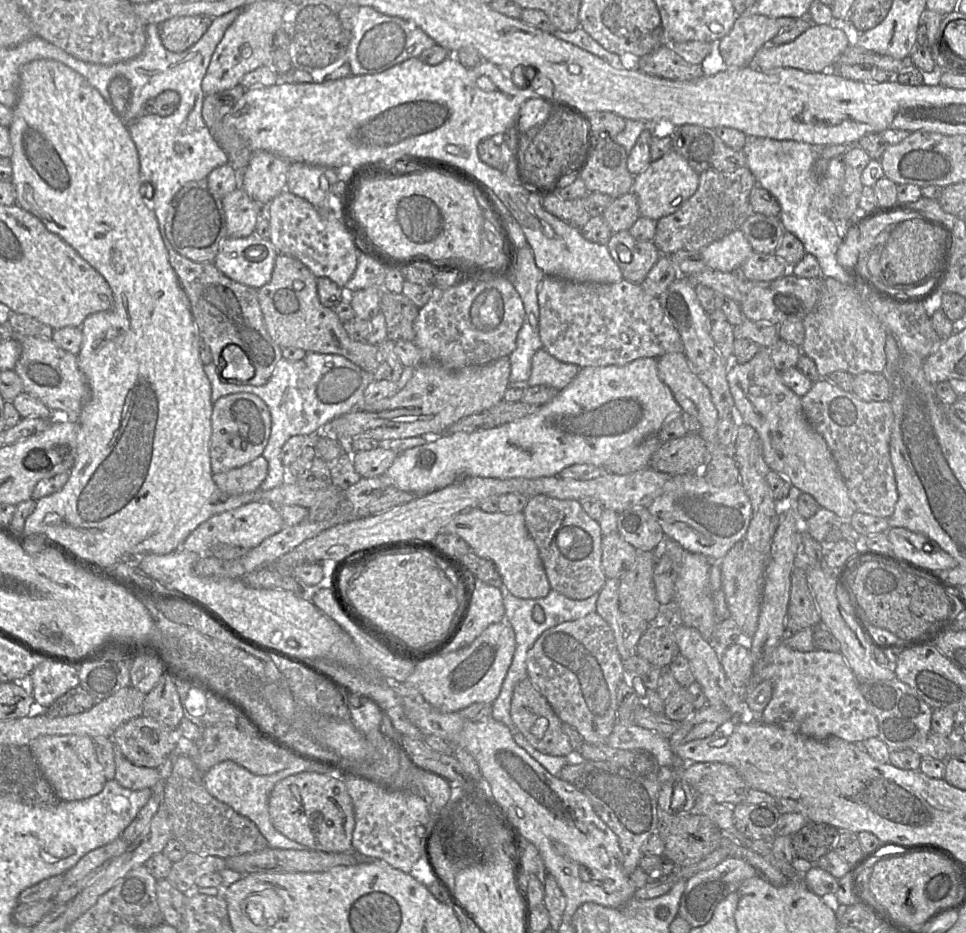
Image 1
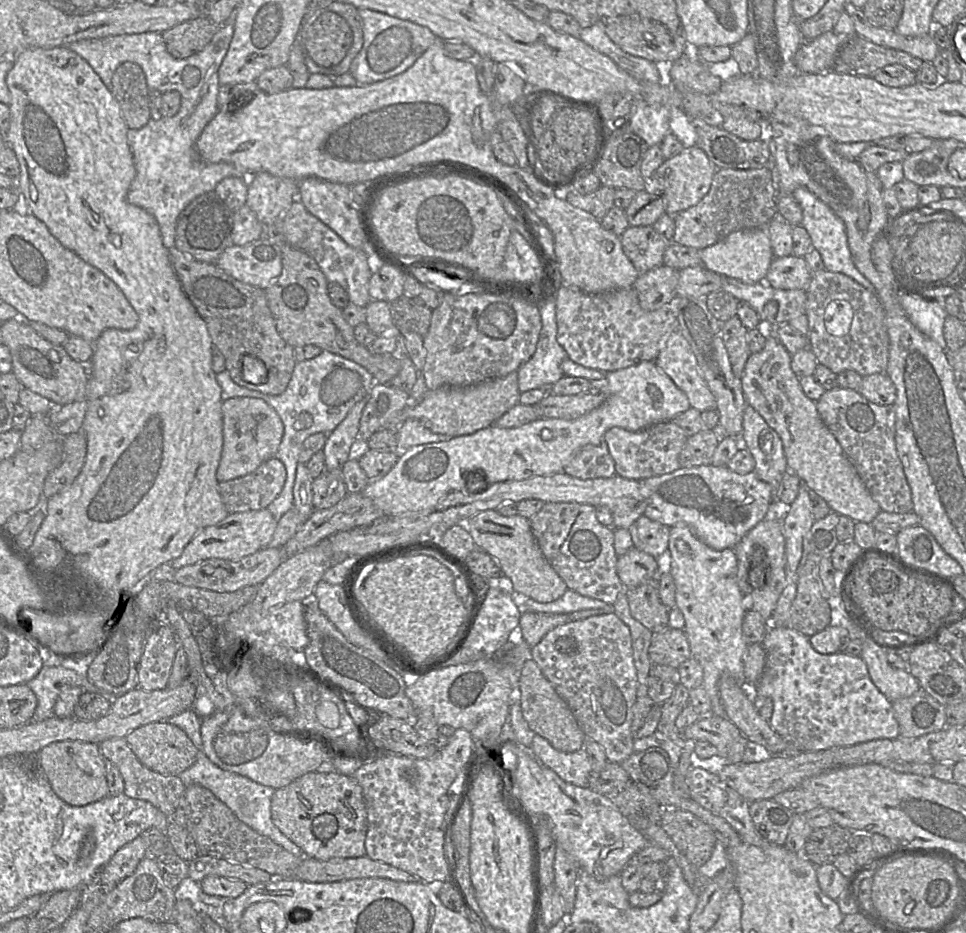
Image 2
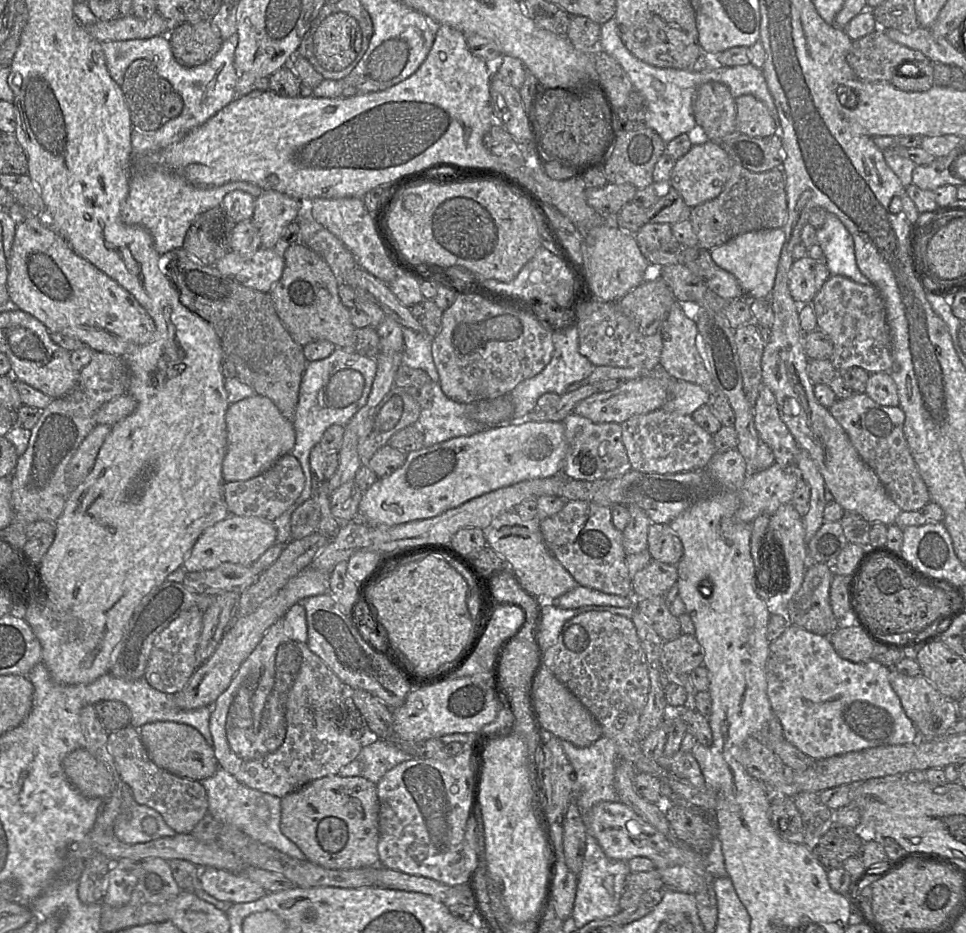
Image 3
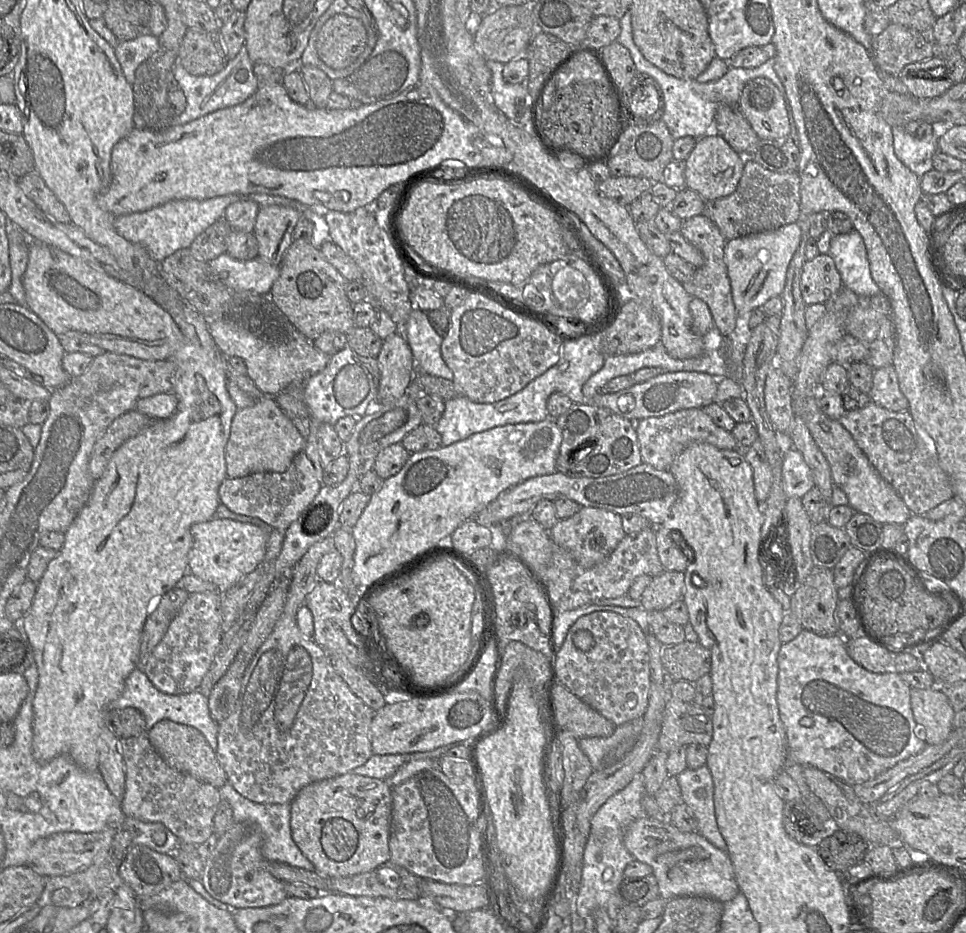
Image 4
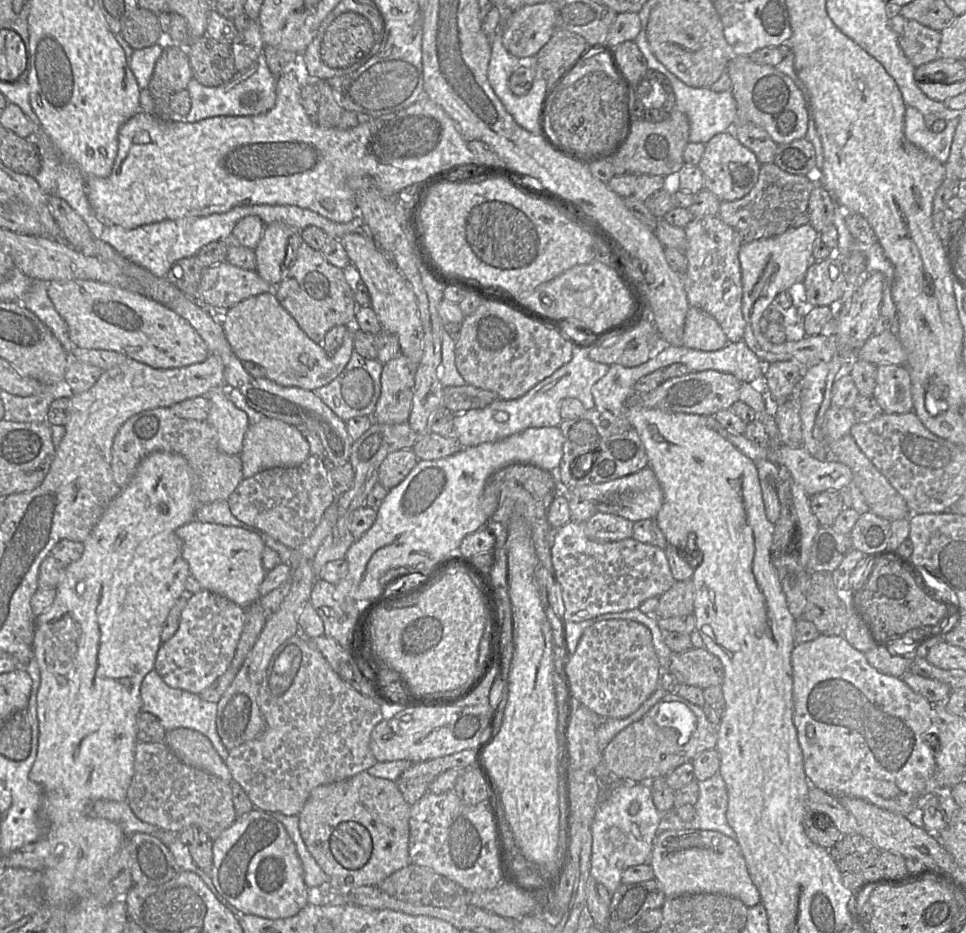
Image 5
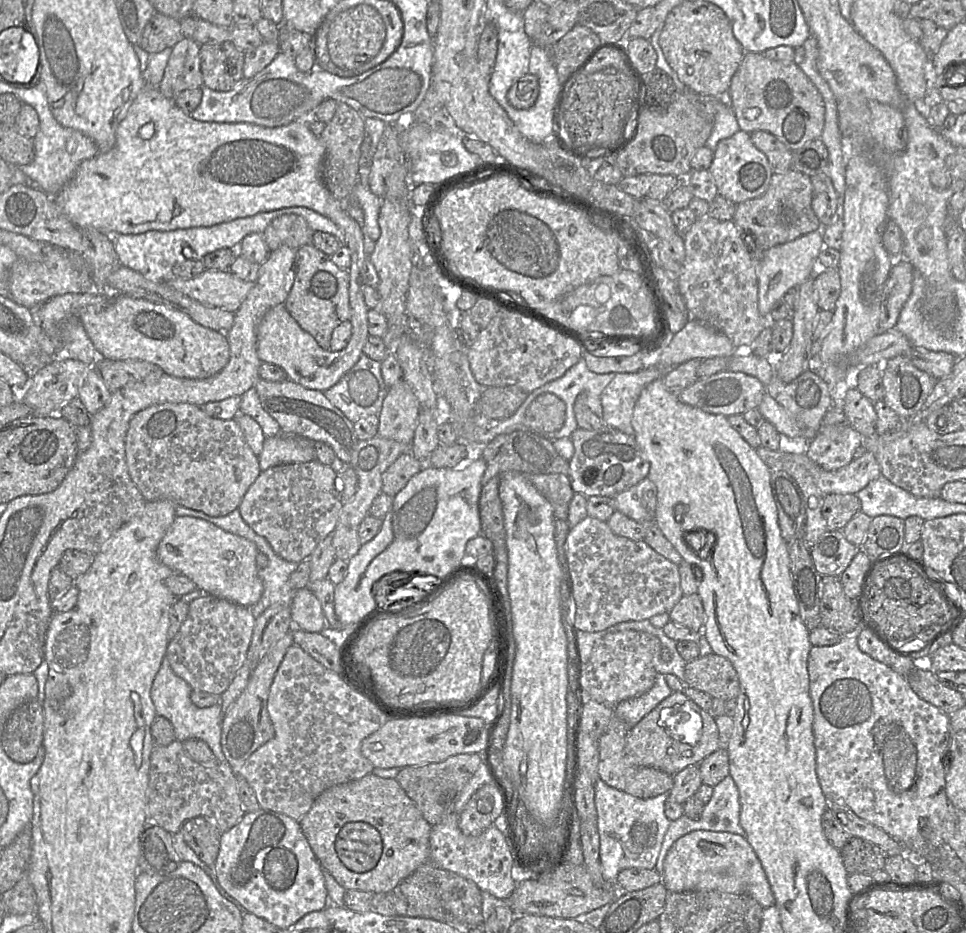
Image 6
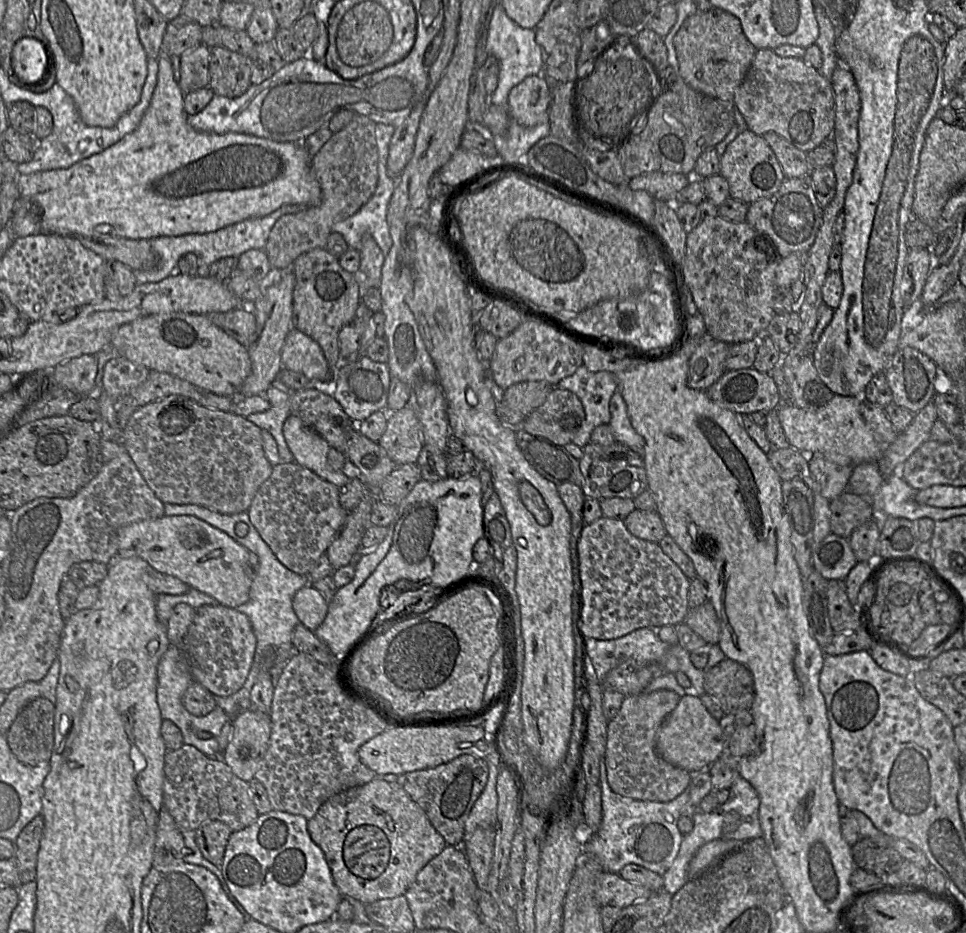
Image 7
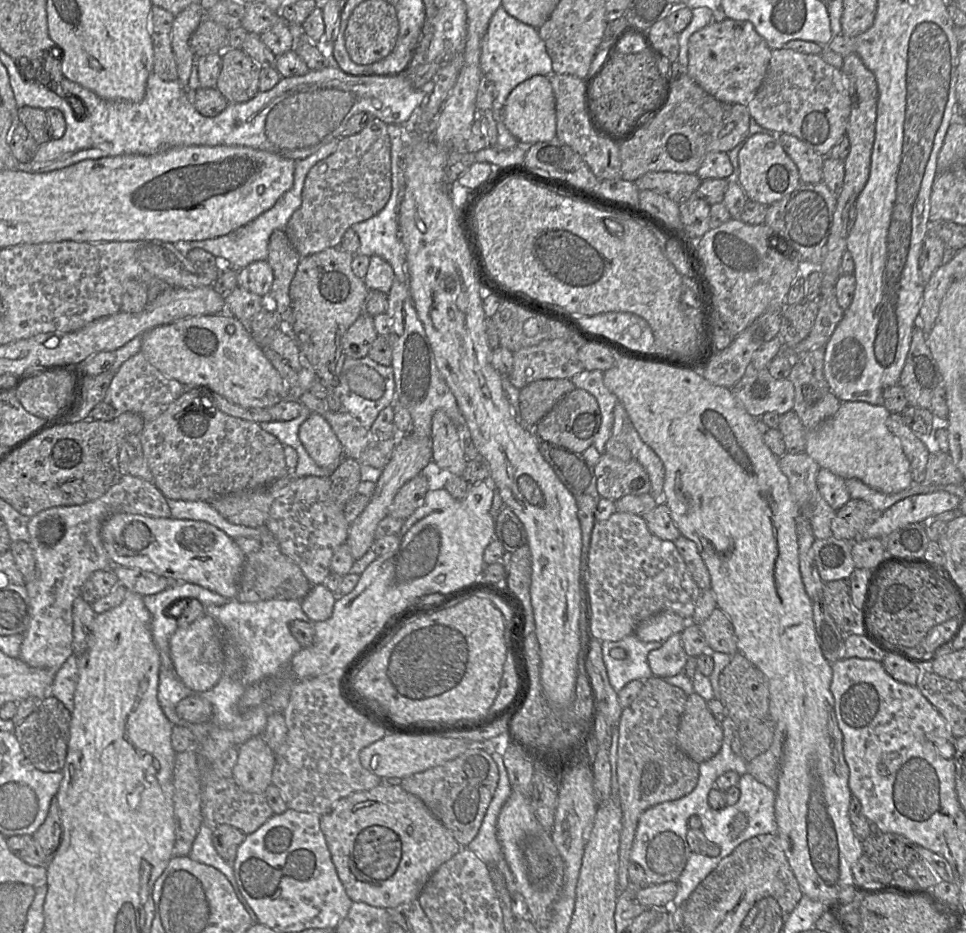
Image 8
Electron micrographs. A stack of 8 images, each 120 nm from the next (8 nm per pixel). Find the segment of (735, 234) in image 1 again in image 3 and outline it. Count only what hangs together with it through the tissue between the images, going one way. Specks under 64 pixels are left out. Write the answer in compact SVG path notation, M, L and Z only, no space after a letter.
M782 228L751 231L740 234L710 250L714 263L732 274L748 299L768 298L773 290L779 258L785 243Z

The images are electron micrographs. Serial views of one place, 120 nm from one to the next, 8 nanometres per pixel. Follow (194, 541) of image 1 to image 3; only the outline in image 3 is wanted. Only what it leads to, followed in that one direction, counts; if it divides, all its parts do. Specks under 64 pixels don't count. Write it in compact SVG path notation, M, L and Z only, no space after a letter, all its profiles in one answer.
M229 515L202 533L184 561L183 567L187 572L197 572L215 569L226 562L251 566L276 543L276 535L273 521L255 516Z

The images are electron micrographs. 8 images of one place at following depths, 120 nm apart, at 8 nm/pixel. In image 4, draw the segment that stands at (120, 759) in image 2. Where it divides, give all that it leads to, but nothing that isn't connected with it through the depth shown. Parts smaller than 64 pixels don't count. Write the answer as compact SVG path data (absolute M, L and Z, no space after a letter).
M147 736L119 738L125 764L125 793L121 802L126 817L165 825L181 842L209 844L214 839L214 816L222 802L219 789L170 767Z

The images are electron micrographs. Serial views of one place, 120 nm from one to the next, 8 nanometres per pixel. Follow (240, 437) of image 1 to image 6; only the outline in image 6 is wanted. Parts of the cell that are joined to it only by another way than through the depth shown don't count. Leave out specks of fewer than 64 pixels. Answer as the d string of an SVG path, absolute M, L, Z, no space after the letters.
M280 434L266 437L258 455L261 471L282 464L307 463L316 459L314 442L301 436Z

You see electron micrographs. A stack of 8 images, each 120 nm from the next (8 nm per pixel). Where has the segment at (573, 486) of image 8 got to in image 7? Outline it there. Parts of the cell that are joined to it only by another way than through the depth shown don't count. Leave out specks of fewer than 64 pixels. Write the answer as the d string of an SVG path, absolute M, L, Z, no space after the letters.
M519 427L516 441L527 462L544 478L556 486L564 483L582 486L584 477L580 470L580 459L573 457L564 446Z

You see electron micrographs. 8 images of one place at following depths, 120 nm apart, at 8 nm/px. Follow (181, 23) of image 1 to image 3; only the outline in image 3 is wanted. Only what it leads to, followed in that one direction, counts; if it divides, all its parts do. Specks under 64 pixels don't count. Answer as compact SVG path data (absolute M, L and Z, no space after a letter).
M209 19L176 26L168 34L168 40L175 60L185 68L208 62L220 50L223 42Z

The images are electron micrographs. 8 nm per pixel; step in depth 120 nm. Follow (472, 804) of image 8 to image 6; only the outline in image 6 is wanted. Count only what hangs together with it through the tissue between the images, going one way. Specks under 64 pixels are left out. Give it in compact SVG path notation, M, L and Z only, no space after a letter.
M459 754L451 756L442 762L422 764L418 766L403 767L399 770L395 778L406 795L416 804L423 818L434 826L442 821L448 814L455 813L455 804L459 799L461 792L473 774L481 764L479 754Z

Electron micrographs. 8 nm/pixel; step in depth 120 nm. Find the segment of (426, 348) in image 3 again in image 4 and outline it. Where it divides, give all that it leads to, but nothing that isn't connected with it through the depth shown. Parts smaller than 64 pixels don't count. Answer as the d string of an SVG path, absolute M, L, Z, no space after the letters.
M413 308L403 326L406 339L419 372L453 381L454 375L441 355L441 337L432 327L427 313Z

